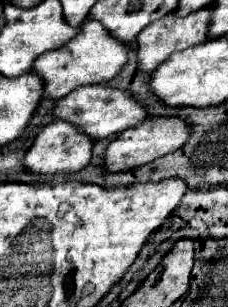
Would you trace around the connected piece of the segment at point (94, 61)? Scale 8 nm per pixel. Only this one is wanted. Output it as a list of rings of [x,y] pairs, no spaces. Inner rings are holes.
[[[89,20],[81,26],[77,36],[73,36],[63,48],[39,56],[33,62],[31,72],[35,72],[43,80],[43,96],[51,100],[59,100],[79,86],[109,82],[125,66],[127,54],[129,48],[123,46],[119,40],[109,40],[109,32],[103,28],[103,24],[99,24],[97,20]]]

